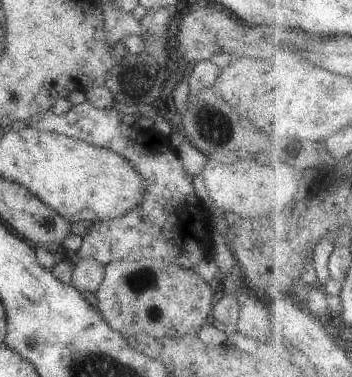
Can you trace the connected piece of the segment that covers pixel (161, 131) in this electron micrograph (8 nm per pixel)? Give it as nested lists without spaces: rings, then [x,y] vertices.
[[[87,100],[75,106],[71,105],[67,112],[60,116],[53,114],[50,110],[33,114],[31,118],[25,120],[25,123],[27,127],[33,130],[73,137],[87,142],[87,144],[93,144],[93,146],[107,148],[107,150],[123,156],[139,172],[139,176],[145,184],[145,194],[143,194],[139,206],[135,206],[133,210],[129,210],[123,216],[111,220],[92,222],[89,232],[87,231],[87,234],[82,237],[76,256],[79,256],[79,258],[93,258],[97,264],[101,264],[103,267],[113,261],[136,261],[141,258],[155,258],[165,260],[165,262],[175,262],[177,266],[189,269],[192,269],[201,258],[211,259],[209,251],[212,242],[207,224],[208,206],[200,204],[198,197],[195,196],[191,185],[193,178],[185,172],[185,168],[182,168],[181,160],[174,151],[164,128],[151,126],[151,128],[145,128],[145,130],[135,130],[132,125],[127,126],[121,121],[121,115],[116,111],[116,108],[109,110],[93,108]]]

